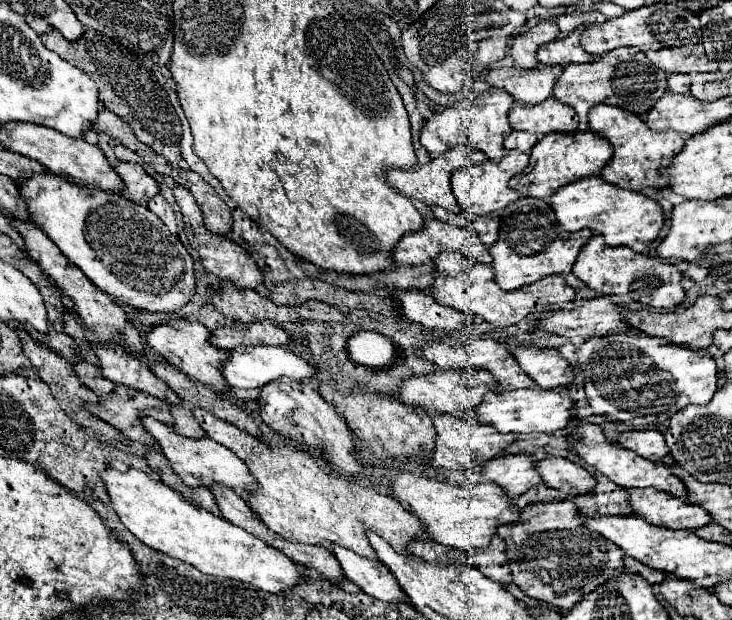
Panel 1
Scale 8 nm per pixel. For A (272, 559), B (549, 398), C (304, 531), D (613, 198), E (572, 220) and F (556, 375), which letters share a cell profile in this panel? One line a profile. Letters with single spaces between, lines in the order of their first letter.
A
B
C
D E
F

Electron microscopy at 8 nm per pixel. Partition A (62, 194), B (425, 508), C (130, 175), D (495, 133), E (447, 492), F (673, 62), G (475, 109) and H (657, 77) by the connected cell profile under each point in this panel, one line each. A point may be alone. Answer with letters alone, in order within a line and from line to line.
A
B E
C
D G
F
H

